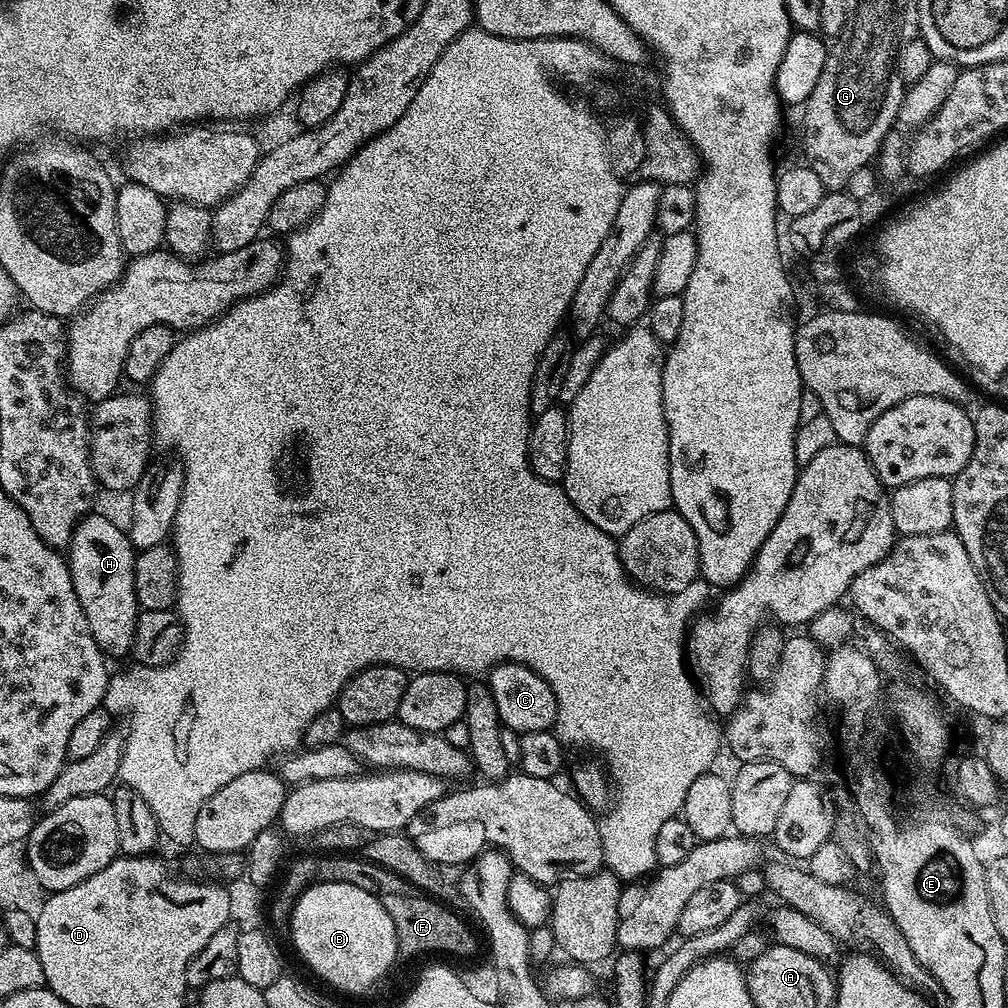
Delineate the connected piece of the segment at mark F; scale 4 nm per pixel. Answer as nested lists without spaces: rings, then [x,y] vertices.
[[[386,894],[382,897],[386,906],[386,914],[390,914],[390,922],[394,922],[394,930],[400,947],[399,955],[424,956],[427,952],[445,952],[448,956],[468,956],[476,948],[476,936],[468,929],[468,924],[456,912],[451,912],[447,903],[424,894]]]

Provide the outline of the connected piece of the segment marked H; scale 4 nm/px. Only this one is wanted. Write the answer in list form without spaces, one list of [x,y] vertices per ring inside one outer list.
[[[96,515],[85,516],[83,520],[77,522],[76,528],[72,531],[72,541],[66,549],[68,569],[70,578],[74,582],[74,594],[78,594],[78,602],[82,606],[82,614],[86,614],[86,622],[94,642],[98,642],[101,652],[109,657],[127,657],[132,646],[138,615],[138,605],[134,594],[134,562],[137,549],[133,548],[127,531],[121,525],[119,528],[114,521]]]

